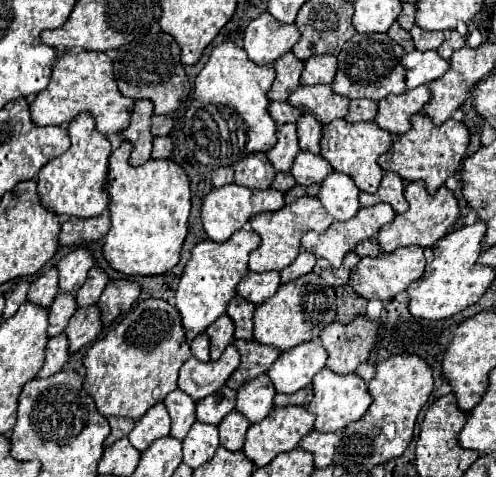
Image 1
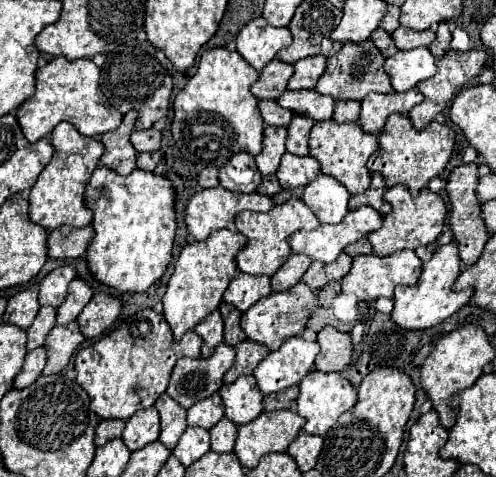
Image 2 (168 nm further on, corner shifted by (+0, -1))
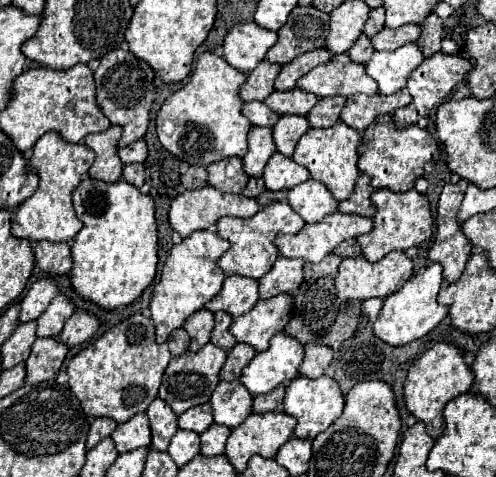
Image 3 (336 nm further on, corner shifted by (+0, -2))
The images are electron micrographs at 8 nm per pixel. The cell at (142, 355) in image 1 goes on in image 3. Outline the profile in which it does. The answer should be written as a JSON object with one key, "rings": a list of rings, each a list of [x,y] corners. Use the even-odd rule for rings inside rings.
{"rings":[[[136,314],[128,320],[116,324],[104,332],[96,342],[80,350],[68,364],[66,372],[70,376],[68,386],[72,394],[80,400],[82,408],[90,416],[106,416],[118,424],[130,420],[134,414],[146,412],[150,402],[158,396],[158,386],[170,362],[170,358],[180,356],[188,350],[190,336],[184,328],[174,330],[170,338],[162,344],[156,344],[154,324],[150,318]]]}

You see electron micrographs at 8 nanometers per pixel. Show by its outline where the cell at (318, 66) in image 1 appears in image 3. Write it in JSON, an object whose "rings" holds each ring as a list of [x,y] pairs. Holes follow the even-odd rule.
{"rings":[[[312,50],[312,52],[300,54],[296,60],[292,60],[292,62],[288,62],[288,64],[282,66],[280,74],[276,76],[274,88],[276,90],[296,88],[296,80],[298,78],[302,78],[304,74],[308,74],[312,68],[316,68],[320,64],[326,64],[330,58],[332,58],[332,54],[324,52],[324,50]]]}

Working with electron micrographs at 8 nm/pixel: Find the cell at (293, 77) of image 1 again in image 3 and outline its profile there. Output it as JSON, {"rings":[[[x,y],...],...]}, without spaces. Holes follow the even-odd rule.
{"rings":[[[262,60],[246,78],[246,82],[240,86],[238,96],[242,96],[244,102],[250,100],[264,100],[264,96],[274,92],[274,80],[280,72],[280,64],[270,64],[268,60]]]}

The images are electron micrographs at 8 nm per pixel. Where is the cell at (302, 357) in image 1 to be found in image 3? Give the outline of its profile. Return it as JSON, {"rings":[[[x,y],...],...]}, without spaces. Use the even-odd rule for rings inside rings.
{"rings":[[[284,332],[276,334],[270,340],[268,350],[258,352],[250,360],[240,376],[240,382],[248,388],[252,396],[266,394],[276,386],[288,384],[292,378],[296,378],[302,358],[304,348],[296,338]]]}

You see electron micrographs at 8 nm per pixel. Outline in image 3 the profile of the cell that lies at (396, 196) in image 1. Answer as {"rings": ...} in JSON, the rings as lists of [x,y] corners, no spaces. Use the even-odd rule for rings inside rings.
{"rings":[[[360,174],[358,182],[354,186],[352,196],[348,200],[340,202],[338,204],[338,210],[340,212],[348,212],[348,214],[360,214],[360,216],[372,218],[374,216],[374,204],[370,200],[370,194],[372,194],[370,176],[368,174]]]}

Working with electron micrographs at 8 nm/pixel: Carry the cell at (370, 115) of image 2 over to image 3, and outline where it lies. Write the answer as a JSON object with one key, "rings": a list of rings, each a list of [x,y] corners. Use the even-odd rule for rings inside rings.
{"rings":[[[400,90],[390,96],[382,94],[352,94],[346,98],[346,104],[340,112],[340,120],[352,126],[358,132],[364,132],[372,120],[380,114],[392,114],[398,108],[404,108],[412,102],[412,96],[406,90]]]}

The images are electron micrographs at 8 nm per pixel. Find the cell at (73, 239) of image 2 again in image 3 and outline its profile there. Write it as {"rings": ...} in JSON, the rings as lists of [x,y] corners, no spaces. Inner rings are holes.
{"rings":[[[38,242],[34,244],[34,260],[36,268],[46,274],[68,274],[72,268],[70,244],[66,242]]]}

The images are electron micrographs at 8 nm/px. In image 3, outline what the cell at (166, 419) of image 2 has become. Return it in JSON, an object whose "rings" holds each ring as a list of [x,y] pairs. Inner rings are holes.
{"rings":[[[156,398],[148,410],[146,410],[148,418],[150,418],[150,430],[152,430],[152,448],[156,450],[166,450],[170,444],[170,438],[176,434],[178,430],[178,422],[176,422],[176,414],[172,412],[172,408],[168,408],[168,404],[164,404],[164,400]]]}

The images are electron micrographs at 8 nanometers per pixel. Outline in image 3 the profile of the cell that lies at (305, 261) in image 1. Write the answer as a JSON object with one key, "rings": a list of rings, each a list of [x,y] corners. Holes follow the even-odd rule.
{"rings":[[[278,256],[270,272],[258,280],[260,298],[292,294],[302,284],[302,266],[304,266],[304,260],[300,258]]]}

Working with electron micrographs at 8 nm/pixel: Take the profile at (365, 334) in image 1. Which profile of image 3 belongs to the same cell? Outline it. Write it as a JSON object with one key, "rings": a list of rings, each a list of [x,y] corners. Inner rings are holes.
{"rings":[[[308,344],[304,346],[304,360],[298,368],[300,374],[306,374],[308,378],[318,378],[326,366],[332,362],[332,350],[324,344]]]}

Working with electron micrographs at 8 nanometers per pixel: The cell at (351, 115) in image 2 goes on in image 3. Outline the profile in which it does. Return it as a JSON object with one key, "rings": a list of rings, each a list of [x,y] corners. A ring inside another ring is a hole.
{"rings":[[[342,96],[320,98],[316,108],[312,108],[312,112],[308,112],[308,116],[306,116],[310,128],[330,128],[332,124],[336,124],[340,108],[344,106],[344,102],[346,100]]]}

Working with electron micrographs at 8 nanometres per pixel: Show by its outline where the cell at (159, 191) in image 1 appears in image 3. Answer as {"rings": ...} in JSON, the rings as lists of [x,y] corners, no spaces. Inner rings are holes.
{"rings":[[[84,178],[72,194],[72,204],[84,224],[70,246],[72,288],[86,302],[102,310],[128,306],[156,276],[158,226],[154,220],[154,200],[124,180],[108,184]]]}

